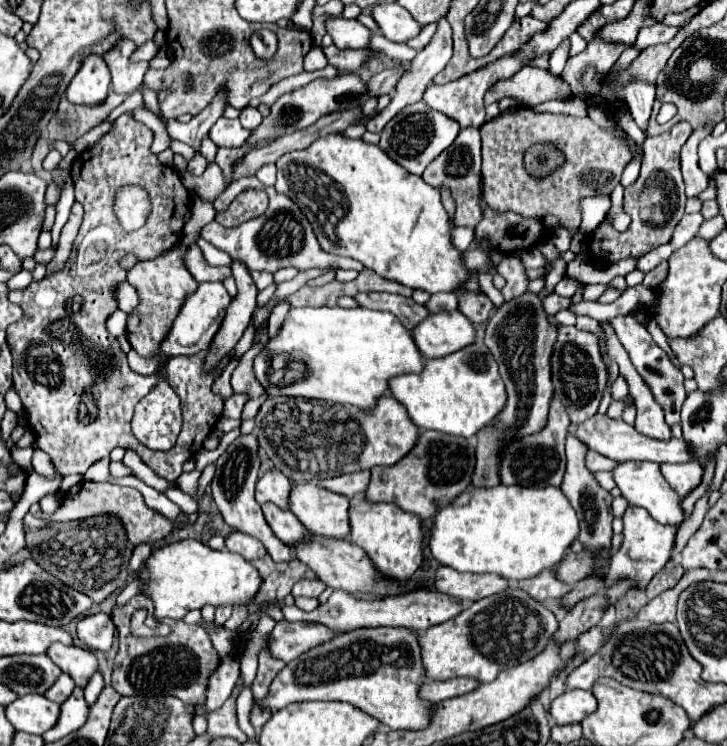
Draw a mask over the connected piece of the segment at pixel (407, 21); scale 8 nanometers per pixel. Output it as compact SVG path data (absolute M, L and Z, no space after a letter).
M382 2L372 8L372 18L378 30L390 42L406 42L420 32L420 24L396 2Z

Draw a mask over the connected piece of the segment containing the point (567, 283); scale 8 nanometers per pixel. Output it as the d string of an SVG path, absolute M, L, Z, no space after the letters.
M570 278L570 280L560 280L560 282L556 284L554 292L560 294L560 296L564 296L564 298L570 298L570 296L574 294L574 288L578 288L578 280Z

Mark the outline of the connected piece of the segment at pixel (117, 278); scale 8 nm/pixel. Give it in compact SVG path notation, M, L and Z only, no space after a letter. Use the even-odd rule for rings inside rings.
M122 114L108 134L92 148L78 154L72 164L72 180L76 202L84 206L84 220L72 254L62 270L40 282L32 282L24 290L10 292L10 300L20 304L26 312L24 320L8 326L8 346L14 358L14 390L22 400L38 446L52 458L62 474L84 474L96 460L106 458L112 448L124 446L136 450L142 462L158 476L174 482L182 474L182 464L202 448L204 438L222 416L224 400L212 394L212 382L230 358L226 356L212 376L202 370L206 352L200 352L198 356L174 357L166 366L166 380L176 386L184 412L182 434L174 448L154 452L138 442L130 428L136 402L158 384L158 376L134 374L116 338L106 332L104 322L118 306L112 298L112 288L126 278L118 262L130 252L140 260L150 260L180 242L182 218L190 204L180 176L150 152L150 144L152 130L136 122L130 114ZM128 184L144 186L150 196L148 220L132 234L122 232L118 218L112 214L116 192L120 186Z

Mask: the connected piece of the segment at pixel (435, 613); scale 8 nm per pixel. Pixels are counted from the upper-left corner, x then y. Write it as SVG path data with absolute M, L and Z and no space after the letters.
M418 588L418 590L410 590L406 594L398 594L398 596L386 596L386 598L378 598L378 600L364 600L364 598L354 598L348 592L336 590L326 604L320 604L316 610L312 612L302 612L296 606L286 606L280 604L280 610L284 614L286 620L298 622L298 620L310 620L310 622L322 622L334 630L354 630L354 628L364 628L364 626L392 626L392 628L410 628L414 632L418 630L426 630L430 626L442 624L454 616L458 616L464 610L464 604L448 594L430 590L430 588Z

